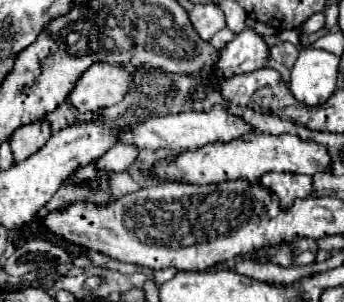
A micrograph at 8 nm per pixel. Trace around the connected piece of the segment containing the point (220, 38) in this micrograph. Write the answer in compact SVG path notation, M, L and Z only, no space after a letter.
M225 27L225 29L221 29L219 33L215 33L215 35L211 37L211 41L209 41L209 43L211 43L217 51L221 51L221 49L223 49L223 47L233 39L233 37L235 37L235 33L233 33L231 29L227 29L227 27Z

